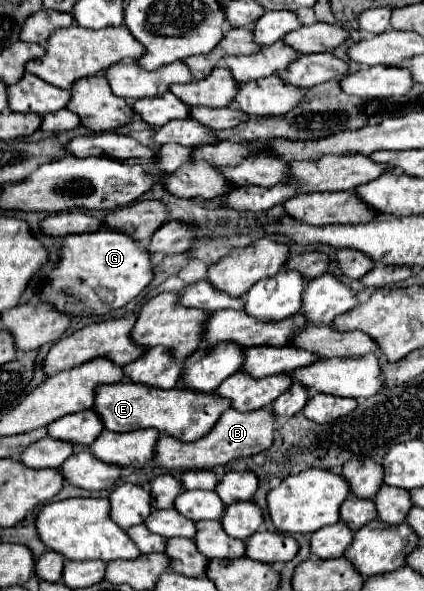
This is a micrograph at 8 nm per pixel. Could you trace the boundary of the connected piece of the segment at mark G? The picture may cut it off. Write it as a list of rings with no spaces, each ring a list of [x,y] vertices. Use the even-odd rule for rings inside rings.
[[[105,228],[103,232],[65,236],[61,262],[51,272],[49,280],[43,284],[41,292],[35,298],[41,302],[51,302],[59,310],[71,310],[75,316],[81,316],[87,308],[91,308],[93,314],[107,314],[111,308],[121,308],[135,296],[139,296],[153,282],[153,278],[155,278],[153,254],[145,246],[139,246],[139,242],[129,234]]]

